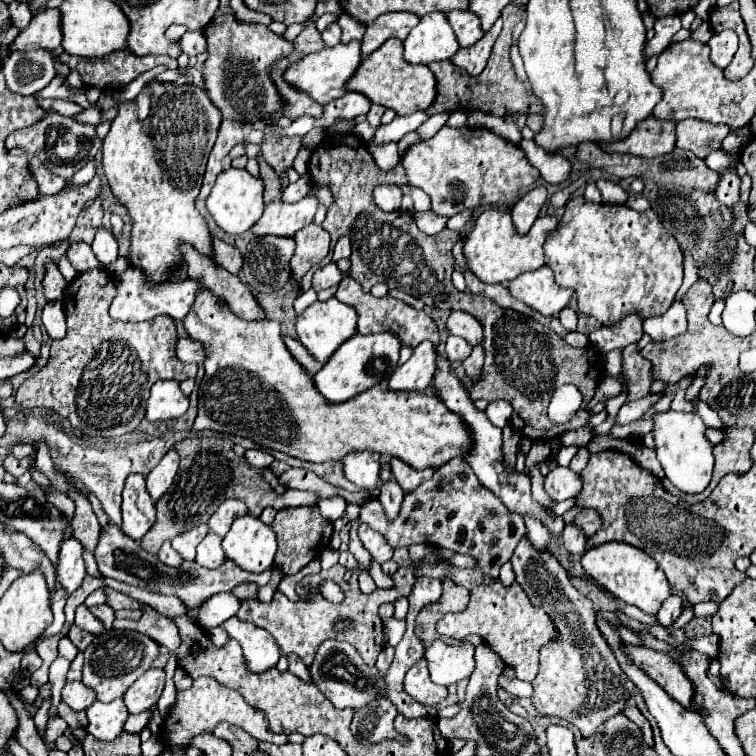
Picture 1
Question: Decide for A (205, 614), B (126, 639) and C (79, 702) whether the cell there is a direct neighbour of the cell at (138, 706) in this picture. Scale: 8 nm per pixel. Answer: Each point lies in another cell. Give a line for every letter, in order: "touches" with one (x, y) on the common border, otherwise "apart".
A: apart
B: touches (135, 680)
C: apart

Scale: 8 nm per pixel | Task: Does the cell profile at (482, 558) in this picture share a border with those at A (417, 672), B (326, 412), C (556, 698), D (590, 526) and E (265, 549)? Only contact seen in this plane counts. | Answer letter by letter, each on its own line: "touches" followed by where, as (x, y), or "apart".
A: apart
B: touches (449, 460)
C: touches (516, 547)
D: apart
E: apart

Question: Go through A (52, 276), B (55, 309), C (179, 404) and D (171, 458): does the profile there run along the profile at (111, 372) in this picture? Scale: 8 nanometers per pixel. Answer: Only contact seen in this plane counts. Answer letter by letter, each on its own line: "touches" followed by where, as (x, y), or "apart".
A: touches (65, 291)
B: touches (65, 322)
C: touches (159, 380)
D: apart

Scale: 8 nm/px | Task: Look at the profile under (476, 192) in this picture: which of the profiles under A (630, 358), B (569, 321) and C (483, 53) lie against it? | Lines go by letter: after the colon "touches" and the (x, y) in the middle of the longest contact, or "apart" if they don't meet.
A: apart
B: apart
C: apart

